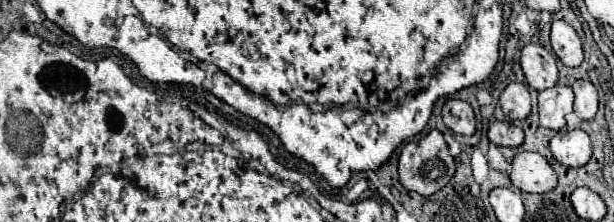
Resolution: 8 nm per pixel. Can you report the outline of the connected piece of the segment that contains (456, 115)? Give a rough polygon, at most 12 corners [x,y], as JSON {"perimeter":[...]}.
{"perimeter":[[447,100],[443,122],[457,134],[475,132],[473,108],[463,100]]}

